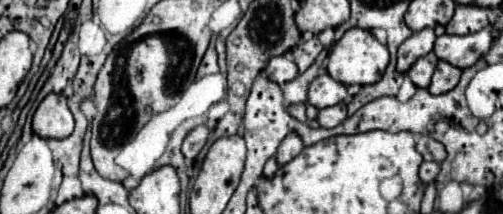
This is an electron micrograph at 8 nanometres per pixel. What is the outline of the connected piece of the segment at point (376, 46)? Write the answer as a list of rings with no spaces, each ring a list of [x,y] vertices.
[[[350,28],[332,48],[330,48],[330,54],[328,54],[328,66],[326,66],[326,72],[350,86],[350,84],[360,84],[360,86],[366,86],[366,84],[376,84],[380,78],[382,78],[382,72],[386,70],[386,64],[388,64],[388,48],[384,44],[380,44],[372,34],[370,30],[362,30],[362,28]]]

